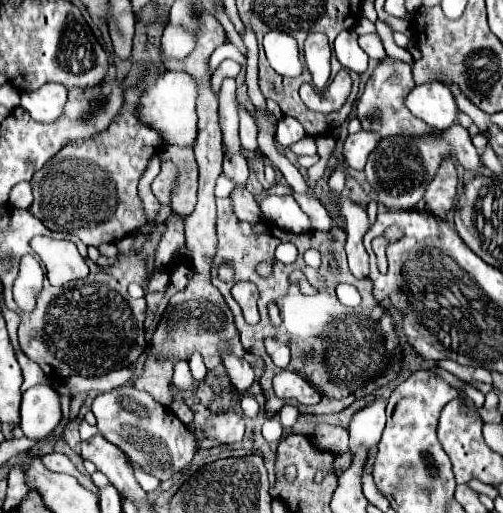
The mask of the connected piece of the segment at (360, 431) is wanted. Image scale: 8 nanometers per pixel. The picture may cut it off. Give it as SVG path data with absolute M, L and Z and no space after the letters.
M376 398L358 412L354 412L348 432L350 432L350 448L354 446L366 446L372 448L378 444L384 424L386 424L386 406L388 402L384 398Z

